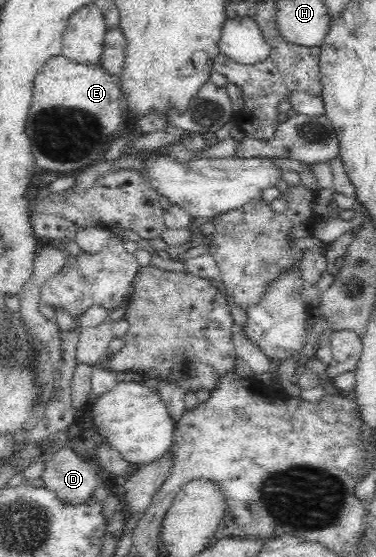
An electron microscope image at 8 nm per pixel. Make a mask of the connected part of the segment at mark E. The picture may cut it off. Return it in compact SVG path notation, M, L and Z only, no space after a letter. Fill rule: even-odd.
M63 53L45 61L32 80L32 99L26 116L25 134L39 170L67 172L81 170L103 158L109 136L120 130L124 123L123 98L117 76L109 74L102 66L71 61Z

